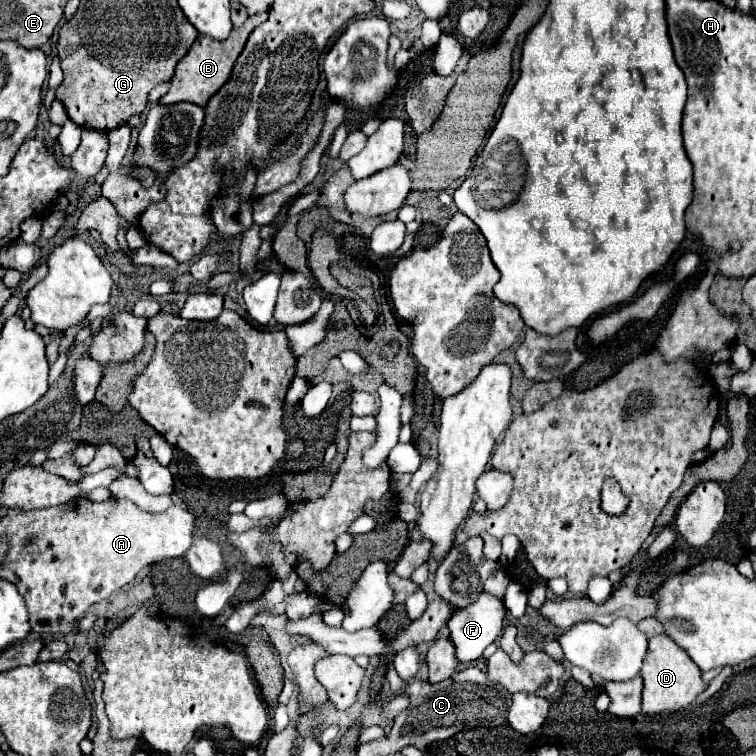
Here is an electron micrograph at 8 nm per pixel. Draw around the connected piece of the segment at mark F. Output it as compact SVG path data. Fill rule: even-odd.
M482 593L474 605L464 607L464 609L458 609L450 617L450 621L448 621L448 631L450 631L450 637L448 639L452 641L452 645L456 649L458 663L470 665L476 659L480 659L482 657L482 651L500 637L502 627L504 627L504 617L506 617L504 603L500 599L494 599L488 593Z

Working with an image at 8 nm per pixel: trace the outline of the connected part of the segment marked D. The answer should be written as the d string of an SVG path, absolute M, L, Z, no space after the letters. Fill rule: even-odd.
M656 635L648 641L648 653L644 657L644 665L640 671L644 679L644 693L642 693L642 711L662 713L662 711L678 711L688 707L708 685L702 681L700 667L690 659L690 655L676 645L668 635Z

